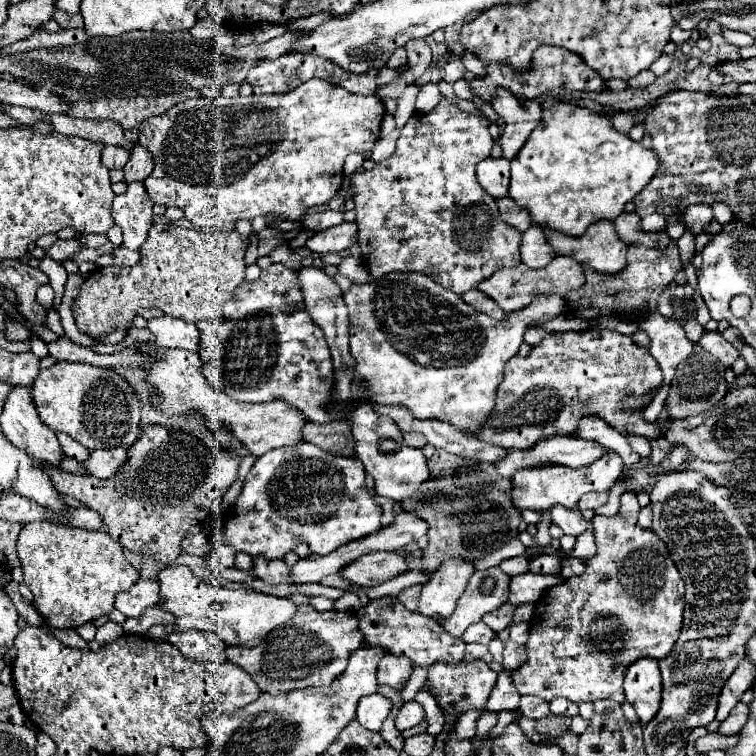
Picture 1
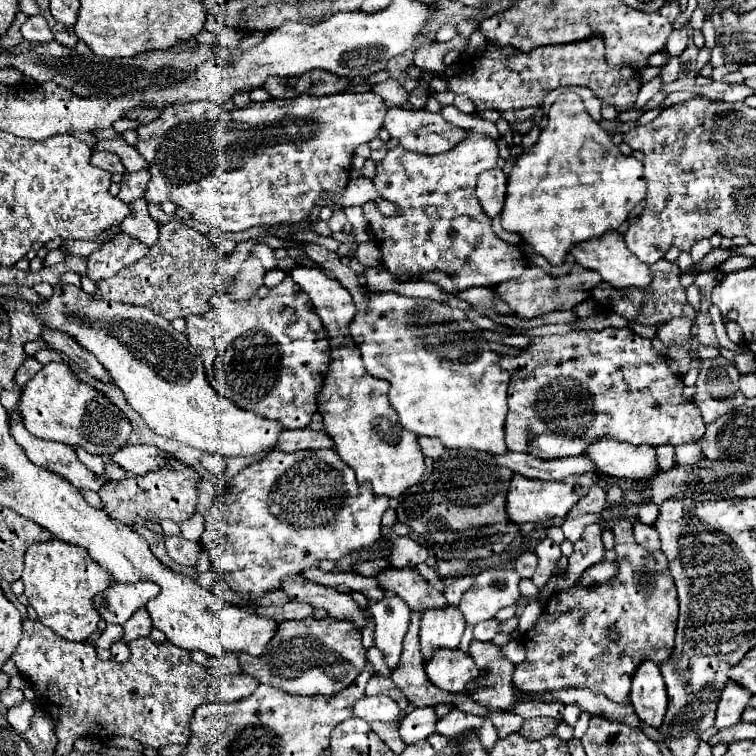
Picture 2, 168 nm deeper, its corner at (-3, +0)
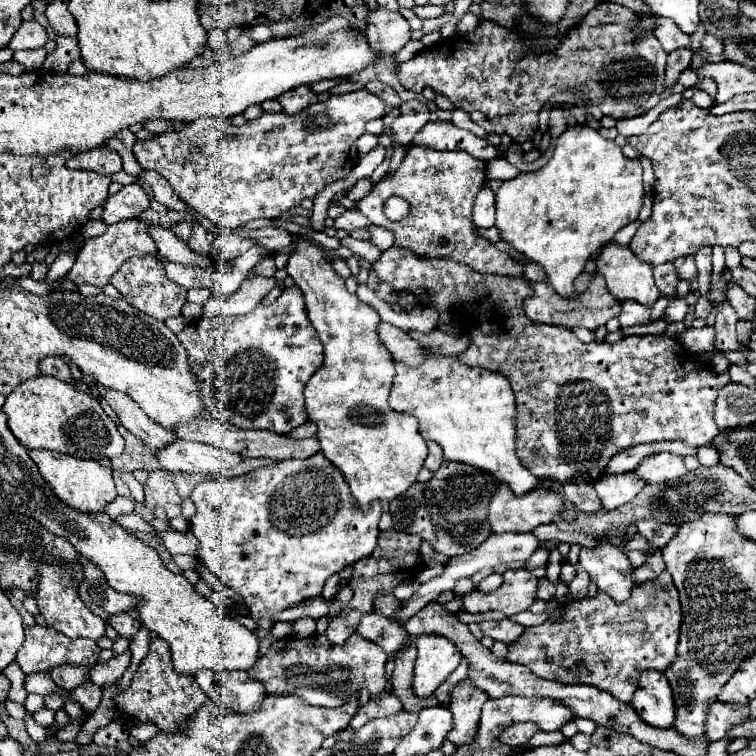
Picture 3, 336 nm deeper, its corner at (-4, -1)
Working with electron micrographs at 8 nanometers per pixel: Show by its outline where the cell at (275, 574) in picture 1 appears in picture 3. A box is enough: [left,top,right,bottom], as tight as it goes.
[357,613,411,657]

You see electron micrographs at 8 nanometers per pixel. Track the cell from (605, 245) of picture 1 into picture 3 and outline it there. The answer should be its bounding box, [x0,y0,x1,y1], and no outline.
[597,243,661,307]

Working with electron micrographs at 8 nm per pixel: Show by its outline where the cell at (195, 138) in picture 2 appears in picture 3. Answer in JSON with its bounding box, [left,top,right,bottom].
[133,89,385,229]

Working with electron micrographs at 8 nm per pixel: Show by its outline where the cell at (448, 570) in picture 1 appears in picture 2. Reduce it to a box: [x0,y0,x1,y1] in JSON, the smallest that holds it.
[420,604,464,660]

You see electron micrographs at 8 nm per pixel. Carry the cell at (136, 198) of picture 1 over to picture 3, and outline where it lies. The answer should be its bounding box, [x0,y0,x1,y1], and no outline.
[153,227,209,267]

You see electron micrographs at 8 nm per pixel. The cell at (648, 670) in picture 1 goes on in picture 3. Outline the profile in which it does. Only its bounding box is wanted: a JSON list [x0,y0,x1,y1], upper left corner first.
[631,671,675,729]

